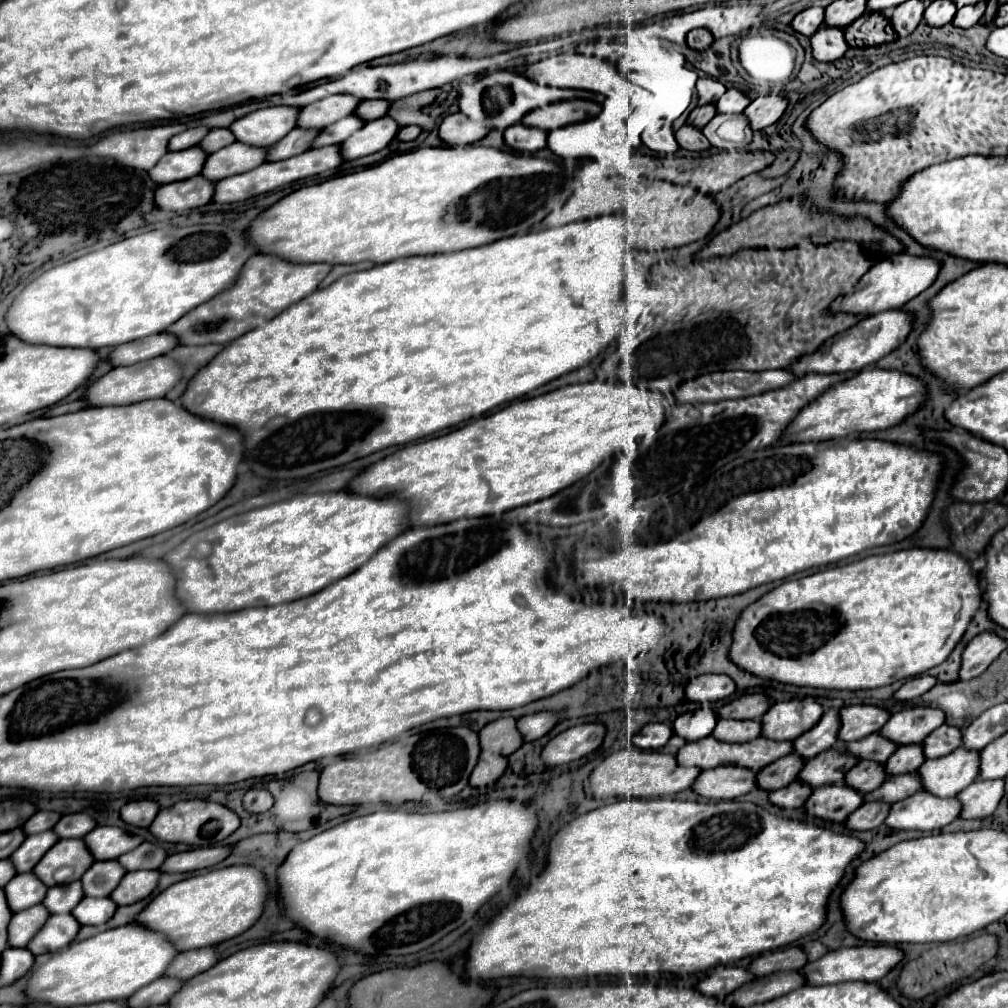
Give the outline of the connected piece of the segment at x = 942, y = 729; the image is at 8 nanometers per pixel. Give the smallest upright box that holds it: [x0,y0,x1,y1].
[922,725,962,759]

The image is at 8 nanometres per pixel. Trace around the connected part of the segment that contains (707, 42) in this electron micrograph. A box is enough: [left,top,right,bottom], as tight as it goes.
[686,29,714,51]

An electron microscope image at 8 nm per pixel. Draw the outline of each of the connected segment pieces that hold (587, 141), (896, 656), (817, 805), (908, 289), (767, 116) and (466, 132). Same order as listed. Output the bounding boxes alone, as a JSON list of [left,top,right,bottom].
[[548,121,600,161],[728,549,982,691],[804,785,862,823],[830,255,940,317],[744,95,788,131],[438,113,488,147]]

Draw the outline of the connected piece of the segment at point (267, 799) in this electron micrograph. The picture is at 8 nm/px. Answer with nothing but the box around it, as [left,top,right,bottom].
[242,789,274,813]

